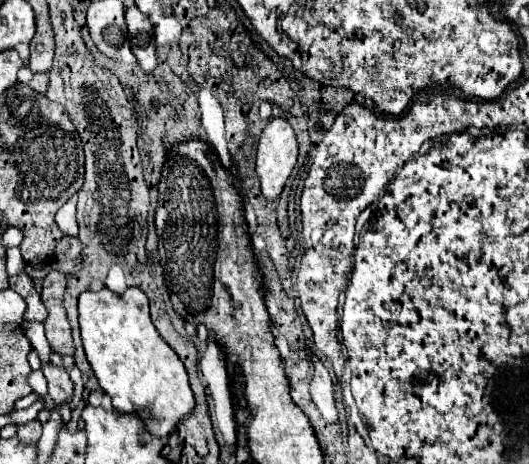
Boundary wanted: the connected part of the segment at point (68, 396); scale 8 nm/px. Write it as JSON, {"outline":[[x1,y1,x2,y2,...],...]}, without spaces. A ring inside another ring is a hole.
{"outline":[[47,365,47,367,43,367,43,373,45,373,47,383,49,383,49,395,51,395,51,399,55,403,71,403,73,401,75,385,69,379,67,369,57,369,53,365]]}

